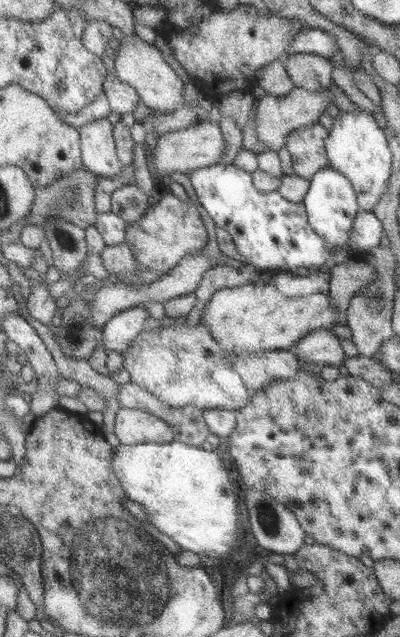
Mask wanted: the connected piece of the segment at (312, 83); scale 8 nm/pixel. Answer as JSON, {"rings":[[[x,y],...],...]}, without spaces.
{"rings":[[[291,54],[284,61],[284,69],[295,87],[320,93],[331,87],[331,60],[313,54]]]}

